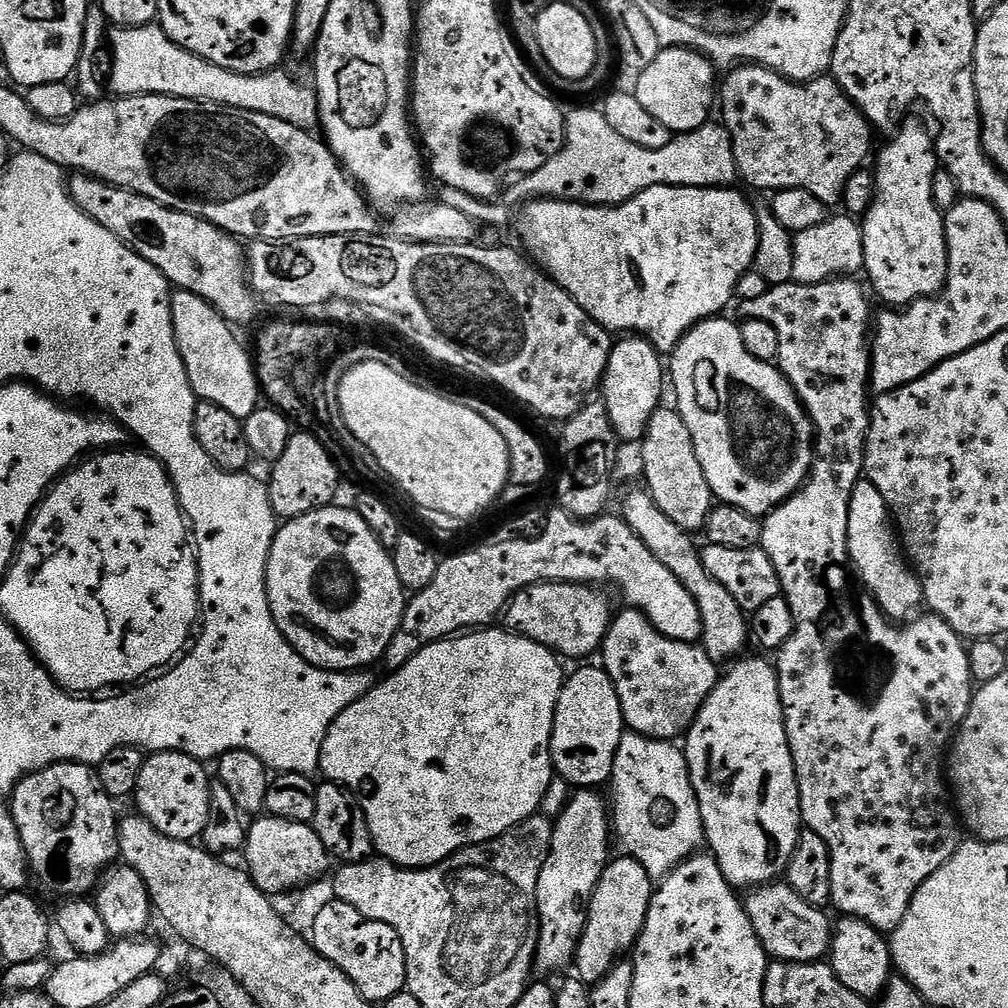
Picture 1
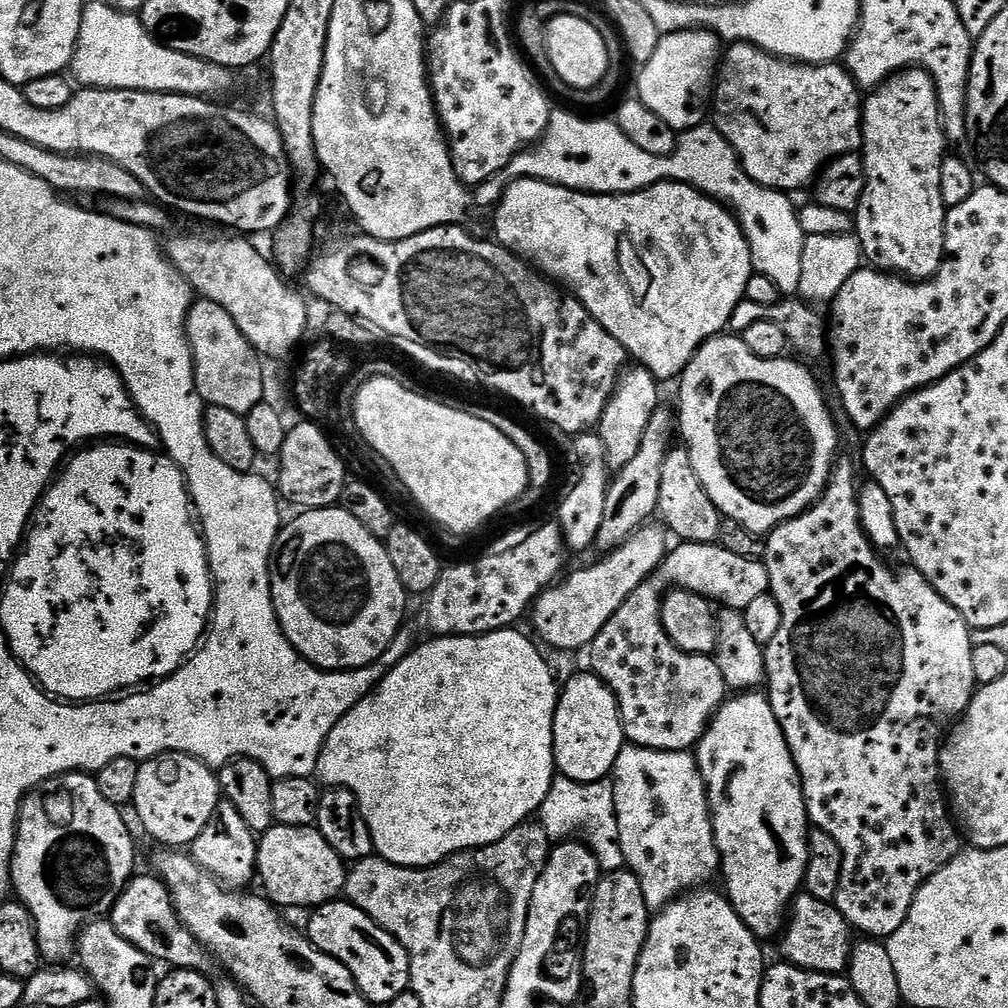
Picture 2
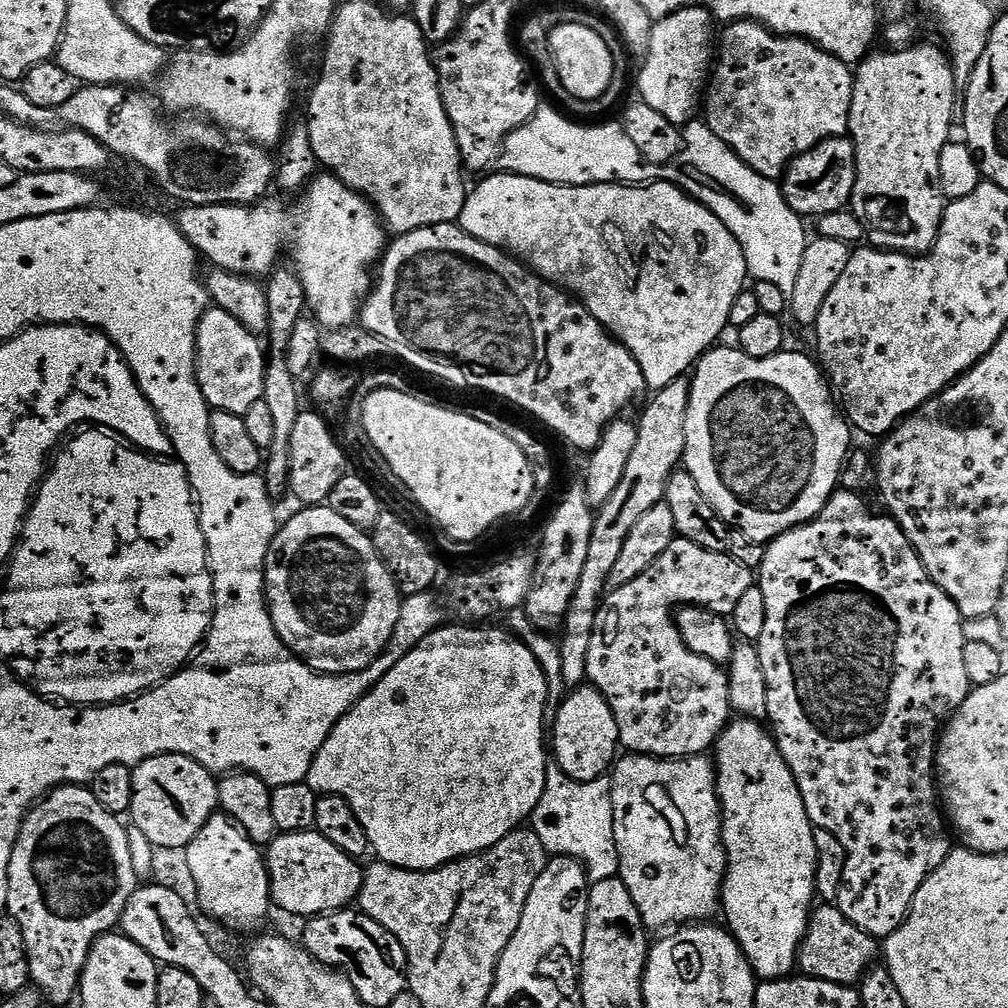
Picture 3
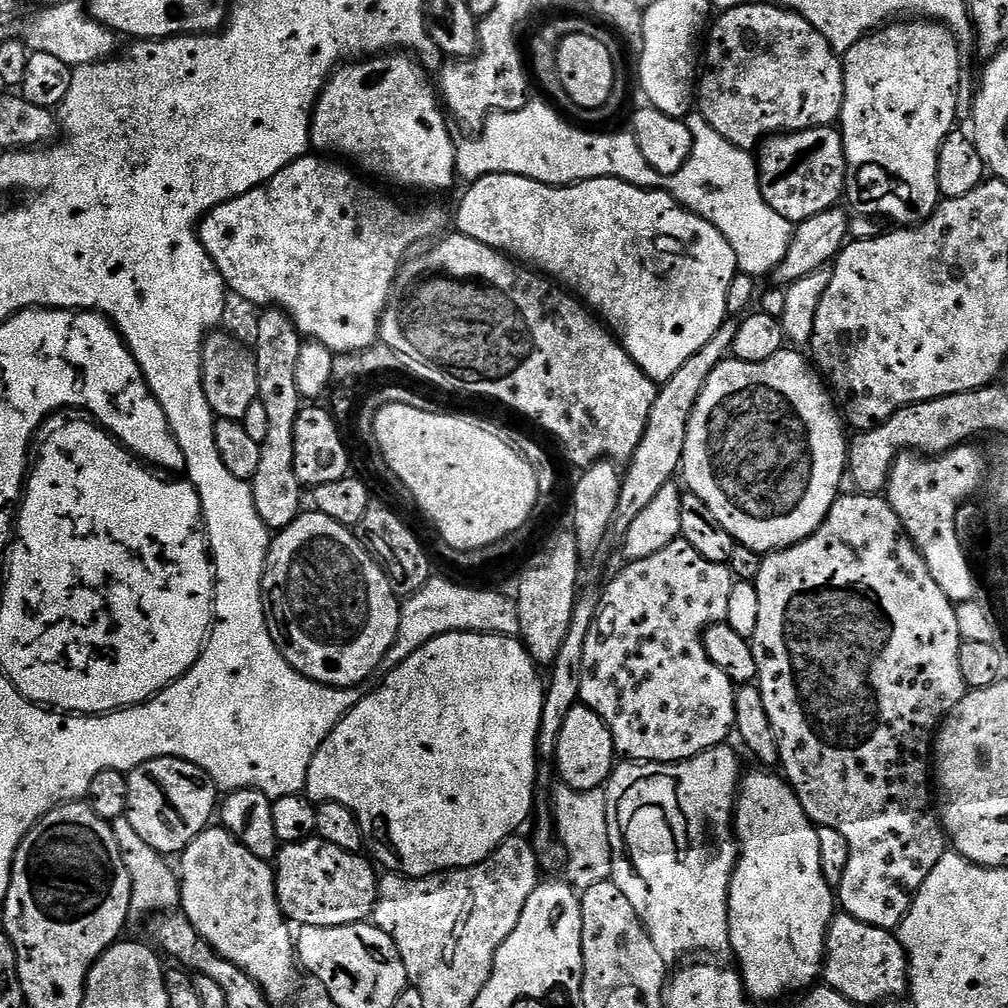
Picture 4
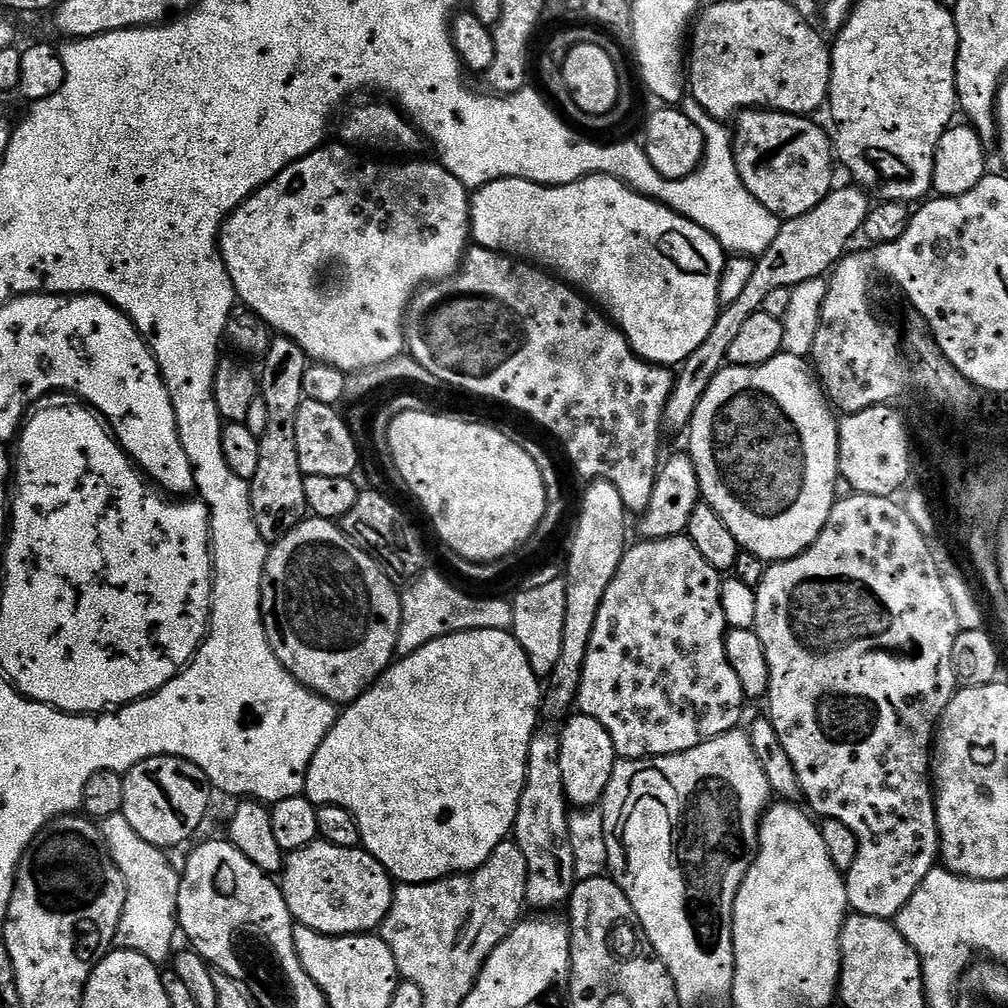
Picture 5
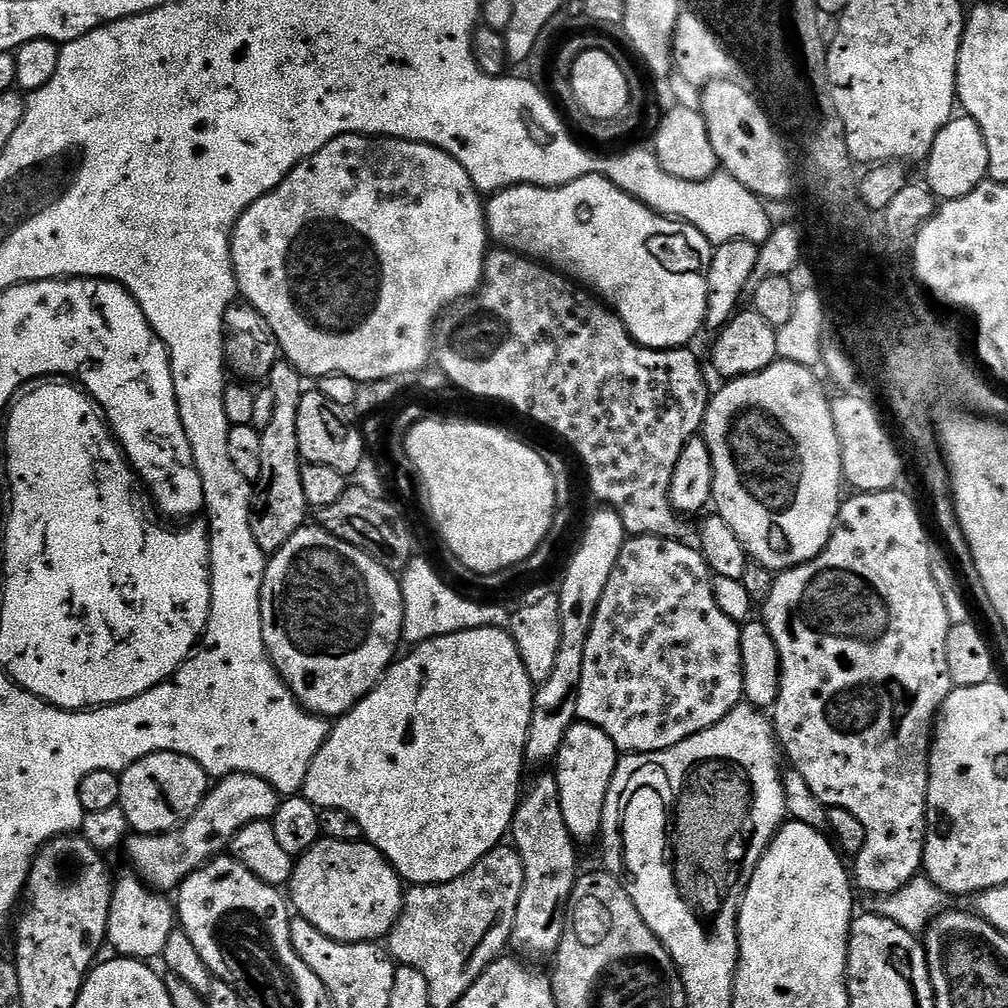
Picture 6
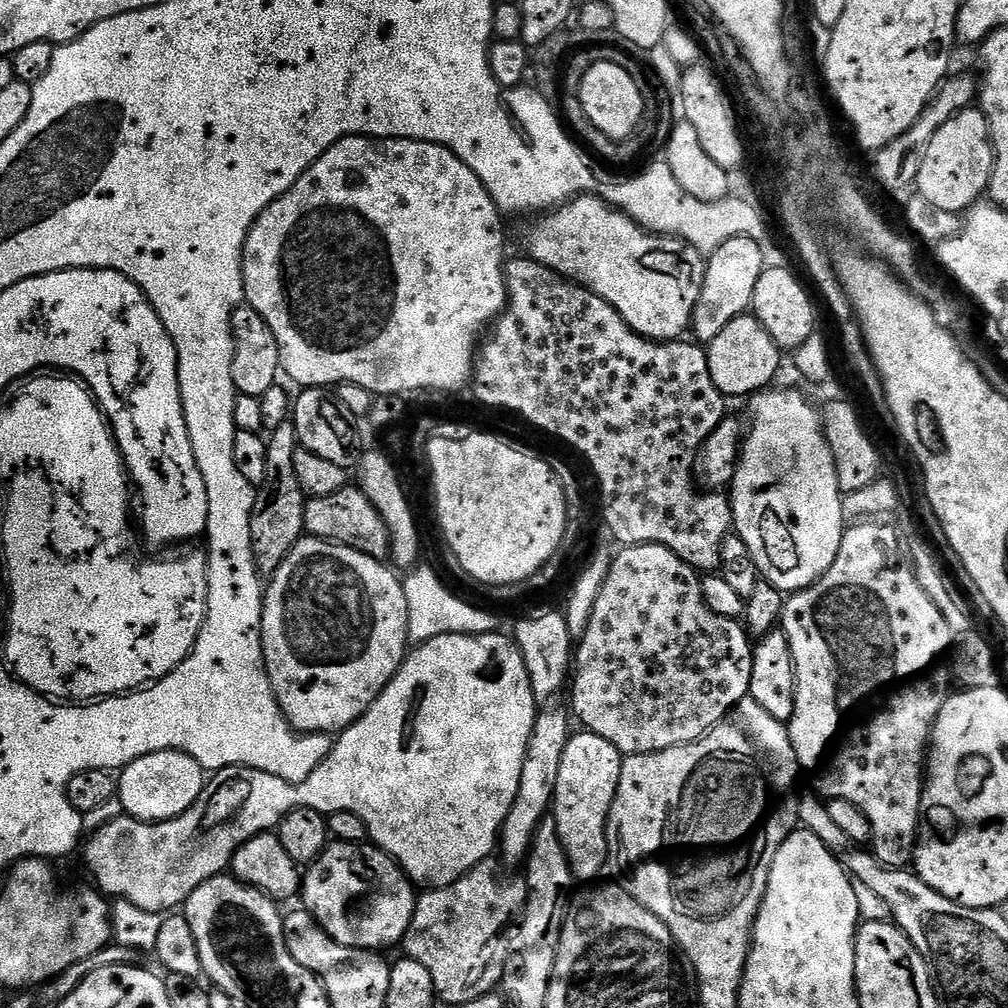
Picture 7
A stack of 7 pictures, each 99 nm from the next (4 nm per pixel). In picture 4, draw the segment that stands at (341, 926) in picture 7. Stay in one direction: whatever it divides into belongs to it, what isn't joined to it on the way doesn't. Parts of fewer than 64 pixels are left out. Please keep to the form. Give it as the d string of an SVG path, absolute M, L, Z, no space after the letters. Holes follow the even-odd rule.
M319 838L283 845L274 861L280 911L296 926L329 928L367 921L376 908L378 872L371 859L362 857Z

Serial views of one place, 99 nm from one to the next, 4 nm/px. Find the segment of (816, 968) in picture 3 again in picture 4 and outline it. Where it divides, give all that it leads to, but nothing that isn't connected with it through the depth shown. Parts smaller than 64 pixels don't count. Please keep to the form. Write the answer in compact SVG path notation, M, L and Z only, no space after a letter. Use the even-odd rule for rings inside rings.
M837 914L828 928L822 980L858 1006L880 1004L891 996L908 992L908 955L895 931L858 922L858 918Z

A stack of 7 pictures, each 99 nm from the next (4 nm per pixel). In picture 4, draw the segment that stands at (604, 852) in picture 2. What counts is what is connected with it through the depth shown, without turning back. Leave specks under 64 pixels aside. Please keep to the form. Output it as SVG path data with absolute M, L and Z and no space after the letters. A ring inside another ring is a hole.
M557 783L552 794L550 810L556 825L558 843L564 847L567 883L582 894L598 882L612 878L612 851L610 850L610 826L608 822L608 795L605 789L594 791L574 790L568 784Z

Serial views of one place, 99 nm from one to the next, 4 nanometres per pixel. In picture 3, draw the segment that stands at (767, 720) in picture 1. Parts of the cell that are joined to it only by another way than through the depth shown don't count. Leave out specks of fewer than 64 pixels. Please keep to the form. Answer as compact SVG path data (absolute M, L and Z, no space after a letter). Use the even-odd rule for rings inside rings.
M736 718L720 734L719 740L714 745L714 767L716 769L716 793L720 799L720 834L724 838L724 852L728 856L728 868L724 871L724 886L722 889L722 916L726 921L726 927L732 933L733 938L740 943L744 951L744 957L748 959L748 965L756 973L761 981L783 980L793 975L798 964L800 943L804 941L804 935L808 929L808 918L812 914L816 894L816 847L814 846L814 829L812 820L806 814L806 806L802 802L802 794L798 790L798 782L786 766L782 754L776 745L776 737L763 723L755 720Z

